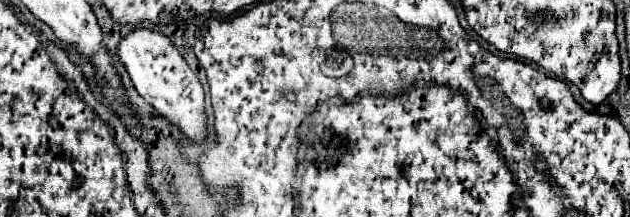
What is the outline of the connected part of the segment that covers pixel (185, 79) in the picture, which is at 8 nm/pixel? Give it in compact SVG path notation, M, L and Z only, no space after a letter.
M138 29L120 41L118 55L120 61L126 65L136 91L164 119L174 123L188 141L196 145L206 143L208 131L206 131L206 113L204 113L204 89L198 77L190 71L190 67L182 59L182 55L174 49L170 39L148 29Z

